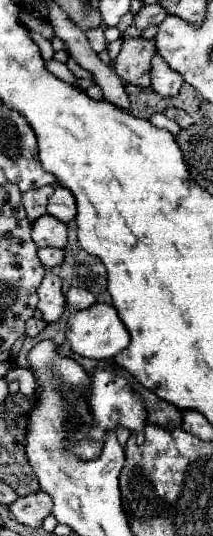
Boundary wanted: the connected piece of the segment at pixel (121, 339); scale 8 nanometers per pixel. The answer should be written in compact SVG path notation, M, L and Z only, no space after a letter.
M95 303L87 309L73 311L67 325L67 341L71 343L73 353L89 359L113 359L119 351L123 351L129 345L129 331L119 319L113 305L107 303Z

